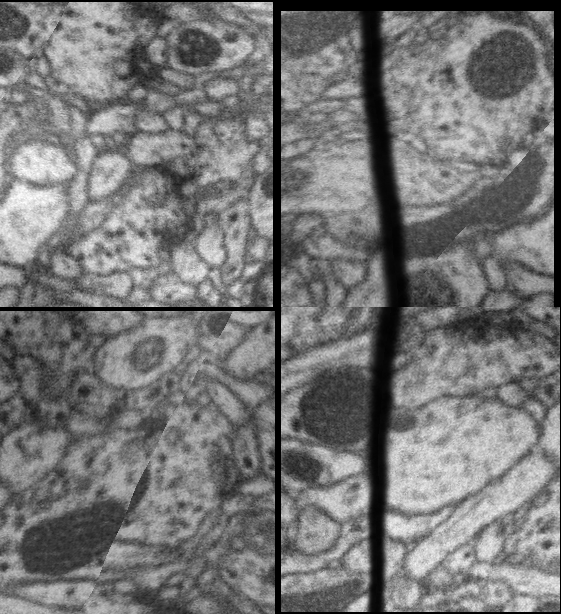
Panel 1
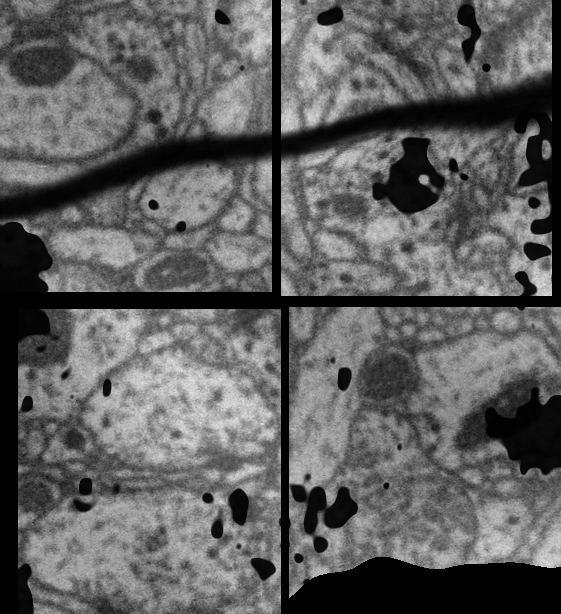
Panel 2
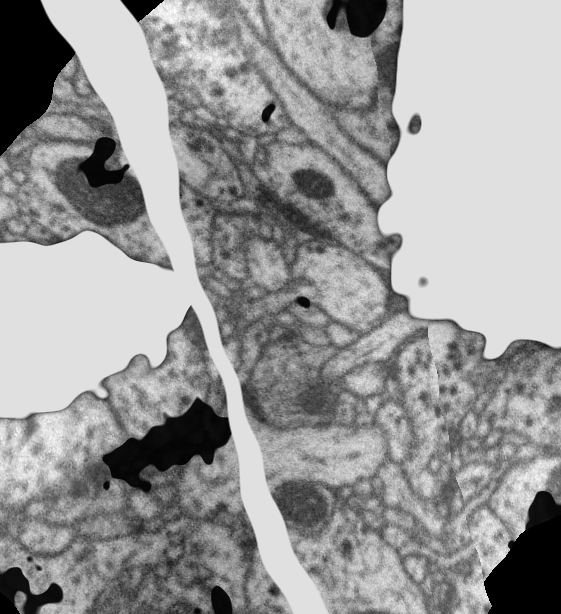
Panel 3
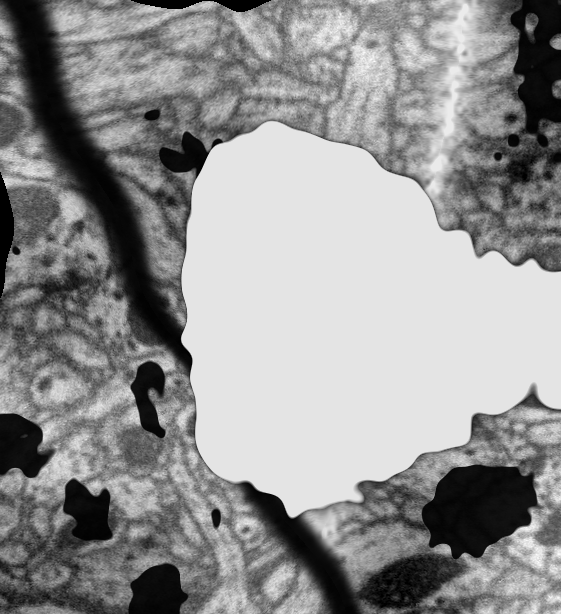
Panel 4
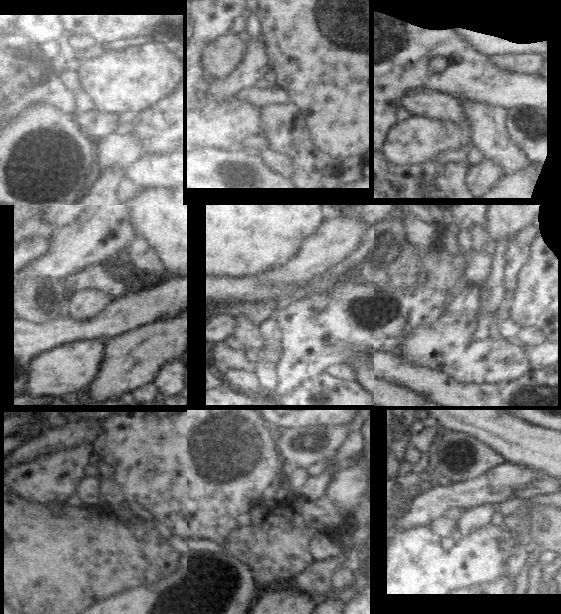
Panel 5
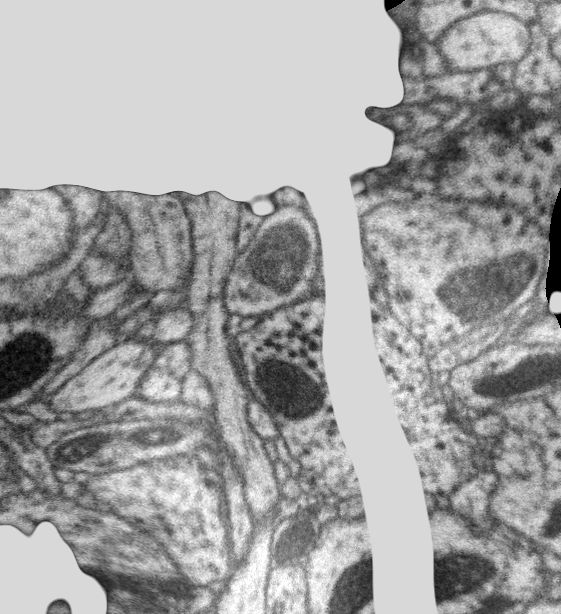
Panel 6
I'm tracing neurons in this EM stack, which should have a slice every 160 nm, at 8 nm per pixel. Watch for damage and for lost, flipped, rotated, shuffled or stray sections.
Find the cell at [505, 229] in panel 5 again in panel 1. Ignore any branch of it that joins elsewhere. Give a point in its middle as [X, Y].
[260, 348]

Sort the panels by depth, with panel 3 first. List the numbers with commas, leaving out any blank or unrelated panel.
3, 2, 6, 4, 1, 5

